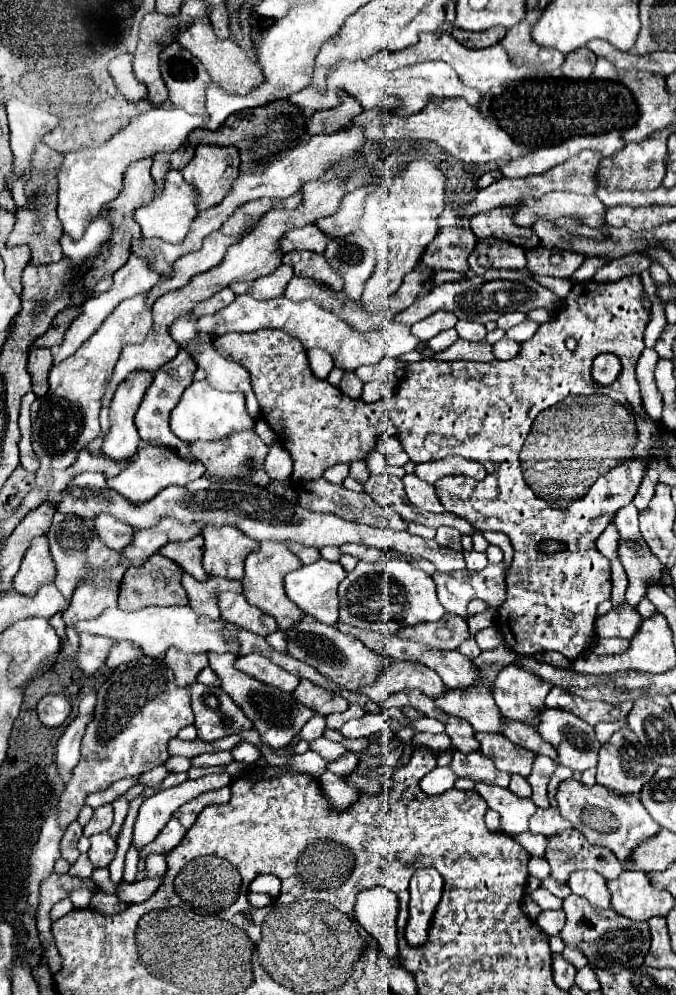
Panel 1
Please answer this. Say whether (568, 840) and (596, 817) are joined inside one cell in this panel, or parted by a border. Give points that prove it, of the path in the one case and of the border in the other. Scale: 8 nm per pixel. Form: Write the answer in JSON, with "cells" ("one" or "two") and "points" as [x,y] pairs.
{"cells":"two","points":[[572,828],[581,831],[582,835],[590,843],[607,847],[612,851],[622,862],[623,870]]}

